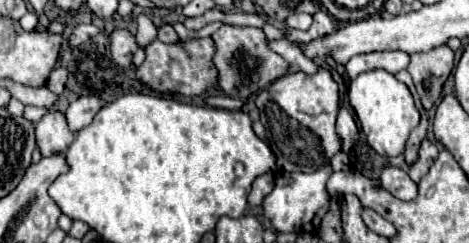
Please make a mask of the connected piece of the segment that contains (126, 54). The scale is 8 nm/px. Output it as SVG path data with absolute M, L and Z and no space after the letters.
M114 30L112 36L110 36L110 42L112 42L112 58L114 62L124 70L132 70L134 64L132 64L132 56L138 48L136 44L136 38L128 32L128 30Z

